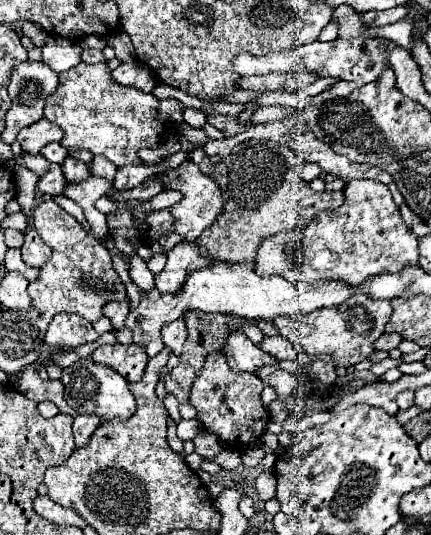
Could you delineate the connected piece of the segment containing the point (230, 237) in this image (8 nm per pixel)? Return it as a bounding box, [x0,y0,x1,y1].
[180,123,344,265]

